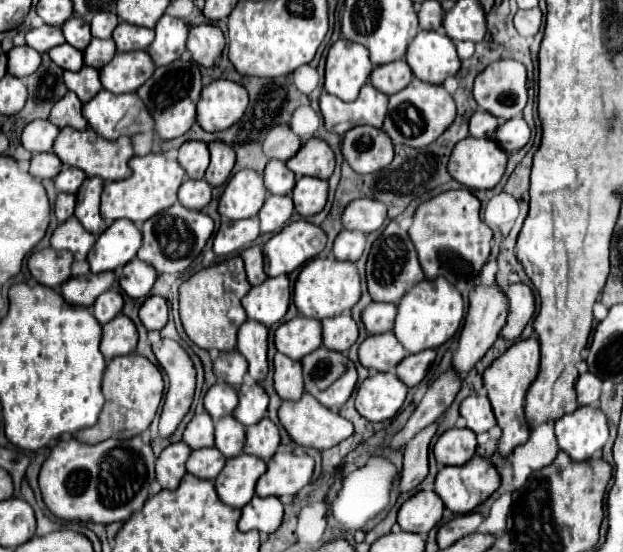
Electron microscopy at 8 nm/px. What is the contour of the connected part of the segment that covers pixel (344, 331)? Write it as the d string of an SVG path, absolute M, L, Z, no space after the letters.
M342 313L330 319L322 321L322 337L324 337L324 347L334 349L340 353L346 353L358 339L358 325L350 317L350 313Z

